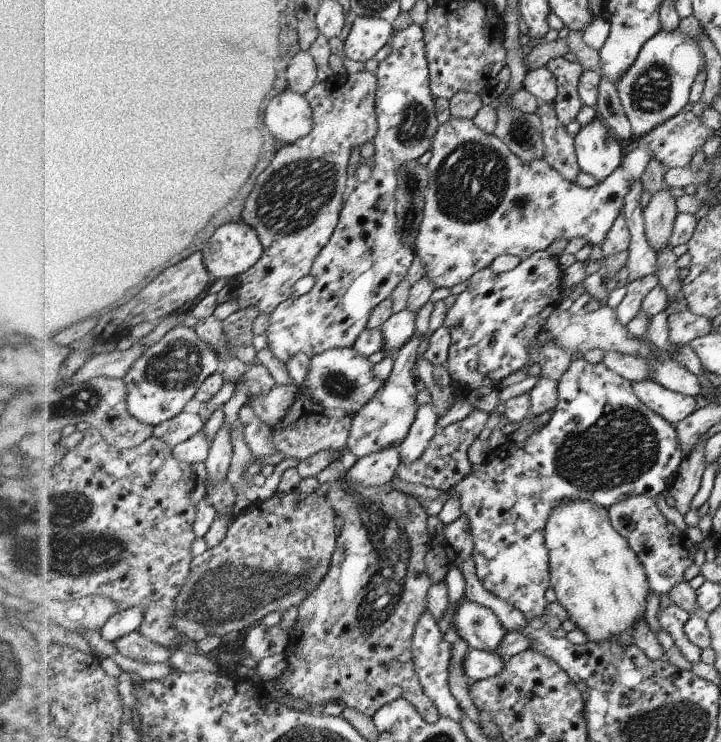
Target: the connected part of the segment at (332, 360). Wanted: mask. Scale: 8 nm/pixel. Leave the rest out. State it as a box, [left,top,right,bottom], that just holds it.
[300,347,385,418]

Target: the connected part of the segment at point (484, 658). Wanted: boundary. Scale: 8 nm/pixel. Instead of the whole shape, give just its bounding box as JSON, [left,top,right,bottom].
[463,649,507,682]

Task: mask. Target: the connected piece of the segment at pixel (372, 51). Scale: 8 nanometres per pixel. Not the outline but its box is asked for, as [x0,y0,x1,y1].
[343,17,393,63]

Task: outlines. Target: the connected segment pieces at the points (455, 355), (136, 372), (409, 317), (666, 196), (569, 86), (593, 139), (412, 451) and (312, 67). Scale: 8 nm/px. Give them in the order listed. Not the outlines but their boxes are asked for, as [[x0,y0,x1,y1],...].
[[444,251,564,392],[125,325,221,427],[381,308,417,356],[643,188,678,250],[546,57,584,126],[576,118,626,181],[398,404,439,465],[284,50,318,96]]

